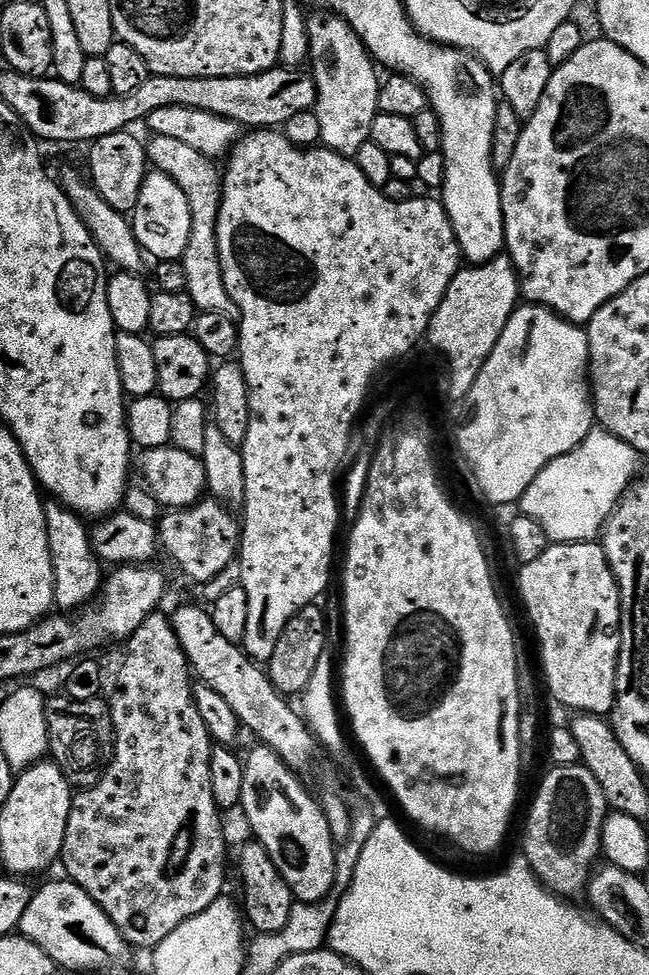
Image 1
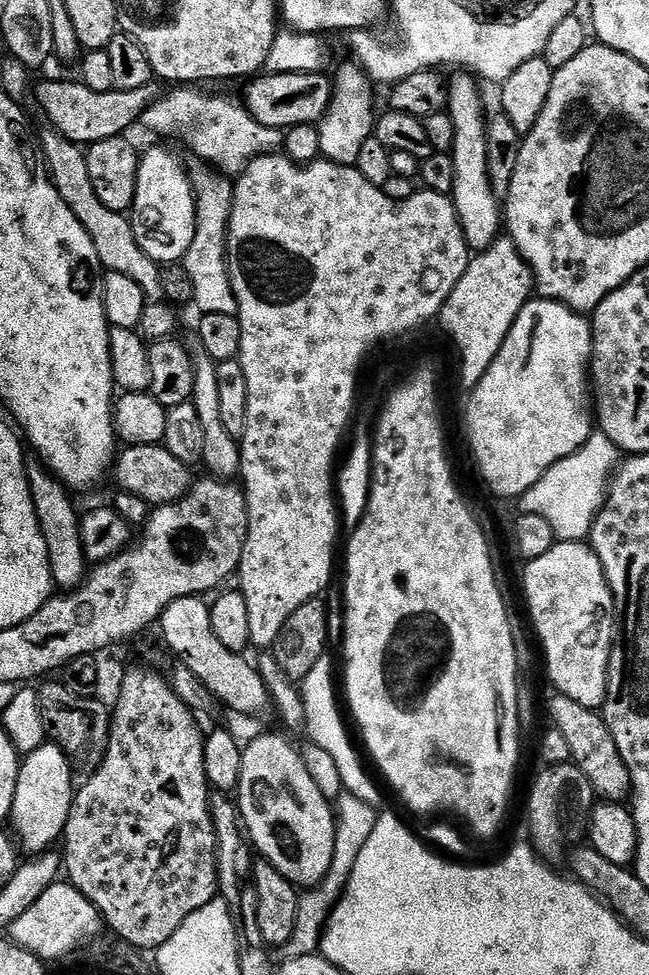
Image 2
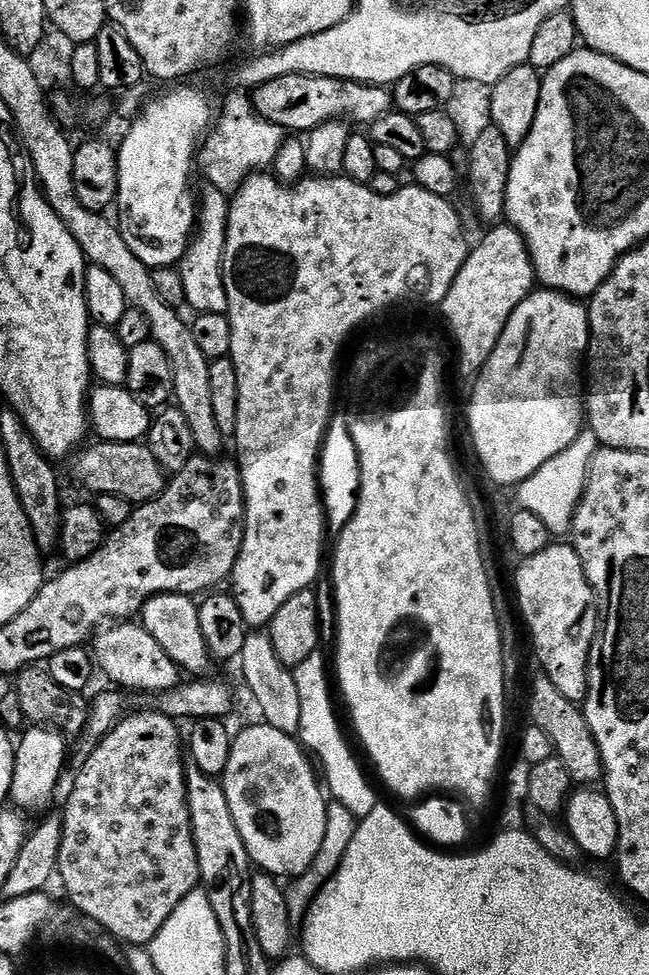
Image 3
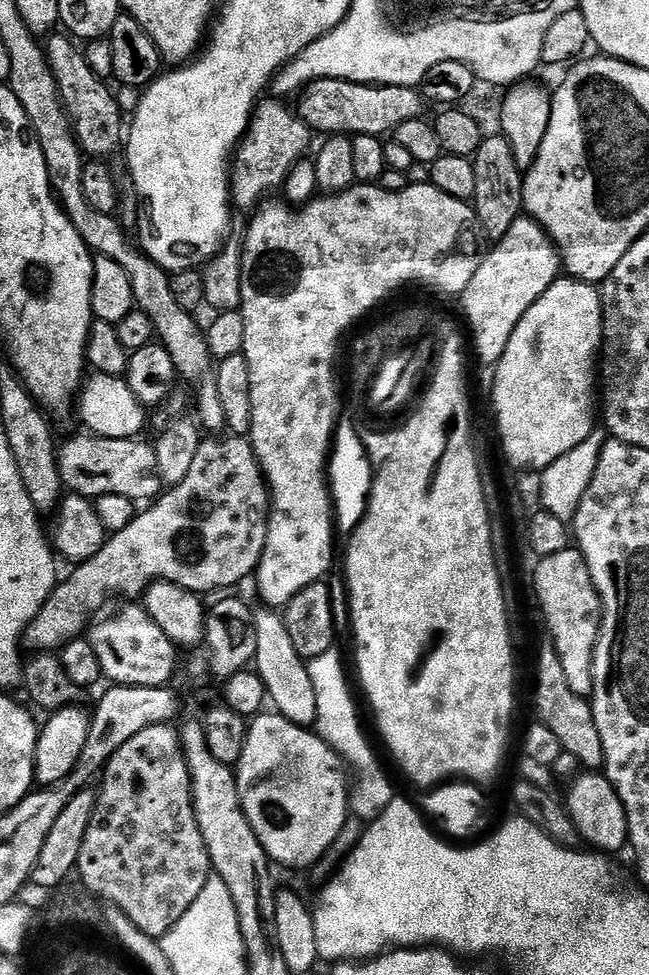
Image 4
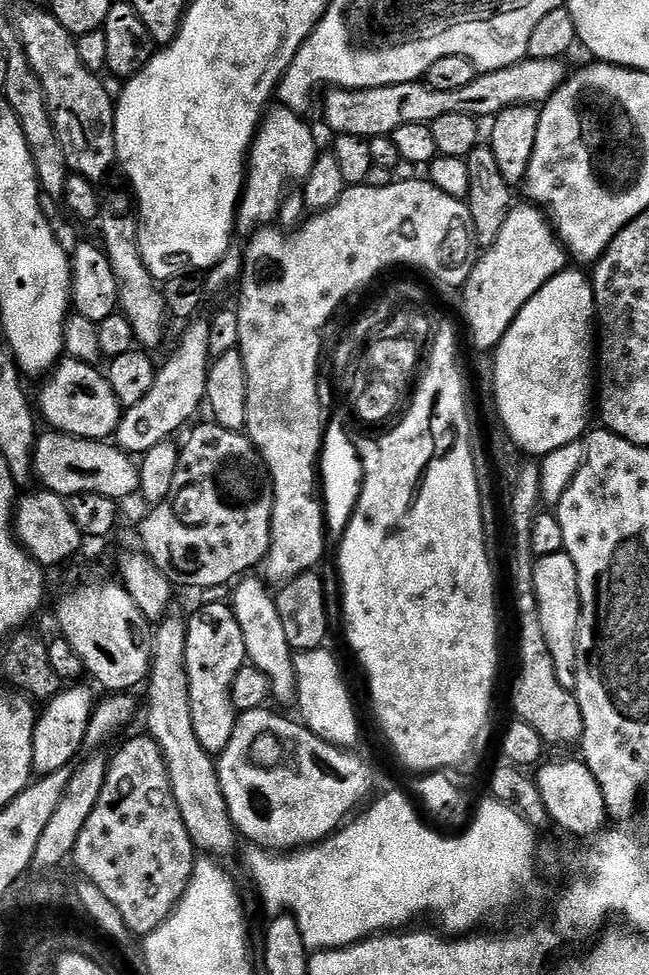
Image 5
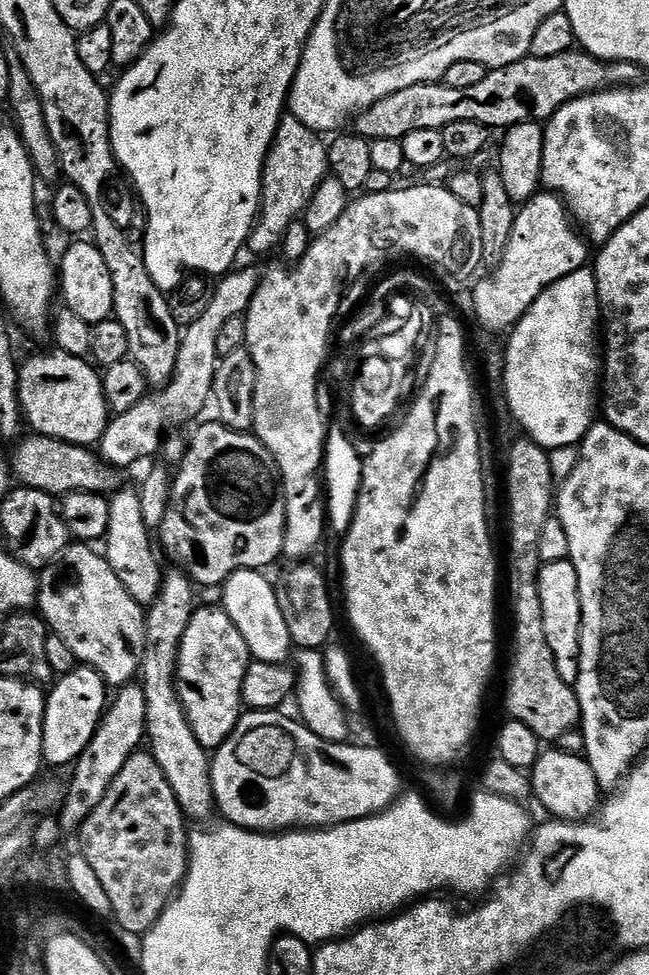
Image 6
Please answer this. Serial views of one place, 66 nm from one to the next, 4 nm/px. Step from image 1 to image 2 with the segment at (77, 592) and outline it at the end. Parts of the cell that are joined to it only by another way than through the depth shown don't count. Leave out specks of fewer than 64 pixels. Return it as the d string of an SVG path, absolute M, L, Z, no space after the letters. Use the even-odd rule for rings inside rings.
M34 462L28 464L28 481L30 494L34 498L34 510L38 514L38 522L42 530L42 538L46 538L46 554L50 562L52 583L60 590L79 588L90 571L90 563L84 554L81 513L76 513L76 508L68 497L69 489L61 480L57 480L47 468L39 463L36 464Z

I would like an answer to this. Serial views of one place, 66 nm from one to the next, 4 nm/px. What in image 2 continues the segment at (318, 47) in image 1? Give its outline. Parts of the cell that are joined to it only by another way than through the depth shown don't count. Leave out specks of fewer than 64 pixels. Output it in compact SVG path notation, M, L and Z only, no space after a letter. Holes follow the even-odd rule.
M357 63L344 64L334 75L332 100L326 114L318 122L320 134L319 155L336 164L355 165L362 142L373 137L372 86L369 77Z

